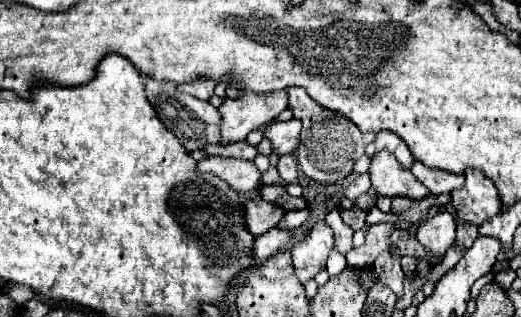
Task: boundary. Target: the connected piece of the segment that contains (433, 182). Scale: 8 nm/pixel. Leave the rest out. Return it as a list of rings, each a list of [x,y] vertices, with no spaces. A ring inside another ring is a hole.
[[[414,160],[410,166],[410,172],[430,190],[430,194],[438,196],[442,192],[452,192],[454,188],[462,188],[464,180],[462,174],[452,174],[446,170],[438,170],[438,168],[428,168],[424,166],[420,160]]]

